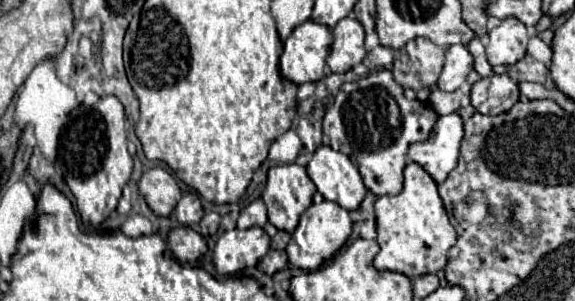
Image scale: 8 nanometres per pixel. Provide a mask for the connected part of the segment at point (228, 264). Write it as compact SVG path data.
M254 226L248 230L226 230L213 250L213 263L220 276L256 266L270 250L270 236Z

